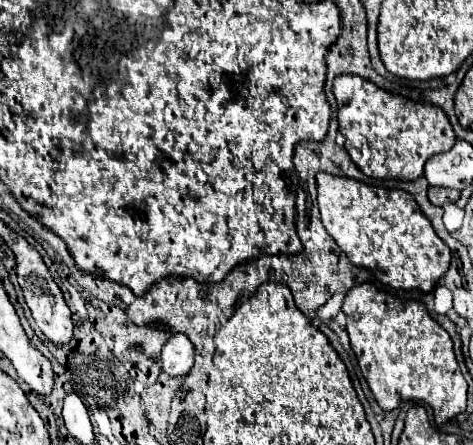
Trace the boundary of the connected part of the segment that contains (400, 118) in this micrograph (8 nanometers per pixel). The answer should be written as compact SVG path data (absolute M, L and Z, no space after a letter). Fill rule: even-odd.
M343 74L335 78L333 82L333 94L337 100L339 110L339 132L345 138L345 150L349 152L351 160L357 164L357 168L377 180L417 180L423 176L425 162L441 152L449 152L455 144L455 132L449 124L449 118L445 112L433 104L425 102L413 102L413 100L385 92L383 88L375 86L373 82L367 82L359 76Z

